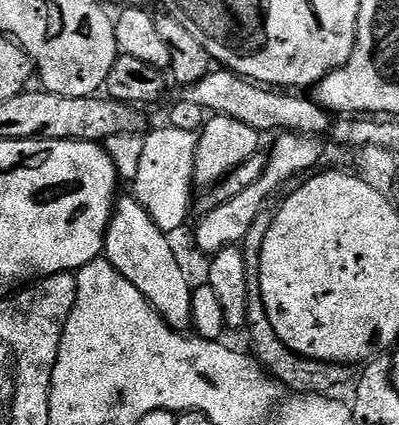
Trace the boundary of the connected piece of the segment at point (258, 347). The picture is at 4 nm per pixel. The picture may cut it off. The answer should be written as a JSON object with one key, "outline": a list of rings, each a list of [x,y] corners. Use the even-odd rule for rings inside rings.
{"outline":[[[251,276],[251,288],[249,291],[249,314],[247,315],[247,334],[251,342],[250,353],[260,365],[274,377],[283,387],[296,395],[326,395],[331,387],[339,383],[346,383],[355,380],[356,369],[352,365],[323,363],[320,360],[306,359],[299,356],[295,351],[289,350],[287,346],[277,337],[269,322],[269,316],[264,308],[264,299],[261,298],[261,288],[257,288],[255,276]]]}

